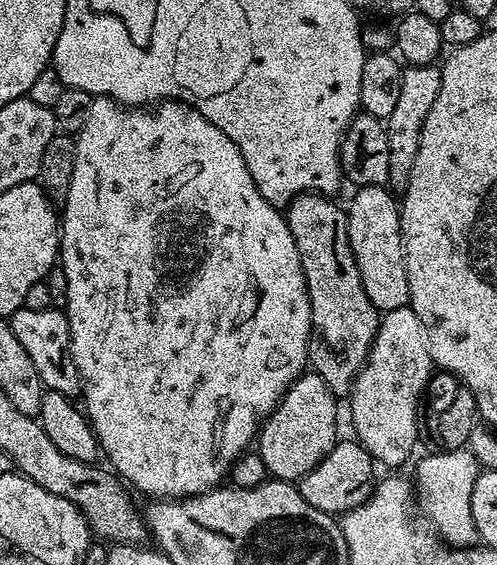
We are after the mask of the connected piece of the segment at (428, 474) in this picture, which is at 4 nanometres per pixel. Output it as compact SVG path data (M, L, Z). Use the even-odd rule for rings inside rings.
M469 448L436 451L434 455L428 455L418 463L418 485L422 488L422 497L420 493L421 512L422 509L426 512L433 532L455 549L469 549L479 540L478 528L472 519L472 487L478 478L480 466L471 451Z

